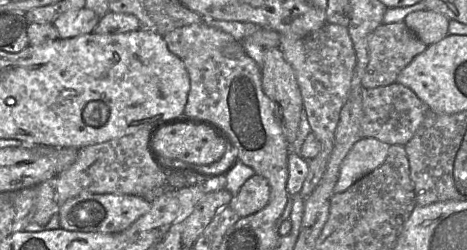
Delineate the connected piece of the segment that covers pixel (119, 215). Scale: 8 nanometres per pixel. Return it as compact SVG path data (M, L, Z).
M81 193L60 208L60 229L77 232L117 233L129 228L151 209L151 202L144 197L128 194Z

